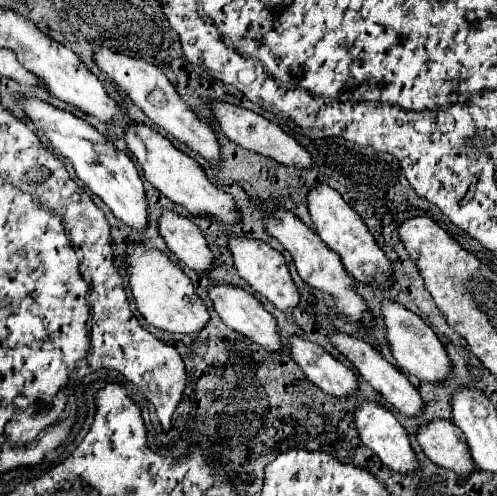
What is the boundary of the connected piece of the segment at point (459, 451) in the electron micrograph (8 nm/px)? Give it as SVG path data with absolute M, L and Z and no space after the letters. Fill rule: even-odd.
M431 420L417 428L415 438L421 444L425 456L435 464L443 464L443 468L455 470L459 474L469 474L473 470L465 436L451 420Z

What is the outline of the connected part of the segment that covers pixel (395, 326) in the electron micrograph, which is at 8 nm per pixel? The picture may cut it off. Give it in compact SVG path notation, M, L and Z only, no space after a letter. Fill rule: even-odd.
M391 298L381 300L381 312L385 318L385 340L389 342L391 354L397 360L397 366L407 372L415 374L417 378L429 380L429 382L441 382L449 374L451 360L445 354L443 344L439 342L437 334L411 310L407 310L401 302L395 302Z

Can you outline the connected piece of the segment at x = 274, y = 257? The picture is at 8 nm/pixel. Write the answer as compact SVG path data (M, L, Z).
M227 236L227 248L233 254L235 260L235 268L239 272L239 276L261 296L265 296L269 302L273 302L279 310L289 310L293 306L297 306L299 302L299 292L297 286L293 284L291 276L289 276L289 268L281 256L281 252L273 250L269 244L255 240L255 238L247 238L247 236Z

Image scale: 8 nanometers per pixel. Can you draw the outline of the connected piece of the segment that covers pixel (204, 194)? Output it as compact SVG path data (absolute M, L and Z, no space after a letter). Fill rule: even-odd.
M127 124L125 132L123 132L123 140L127 144L127 148L131 150L131 154L137 158L137 162L141 164L145 178L161 192L165 194L171 202L185 206L191 214L209 214L209 216L217 216L223 222L239 222L237 220L237 208L235 202L229 194L221 192L219 188L215 188L203 168L185 152L177 150L165 136L161 136L155 128L147 126L147 124Z

